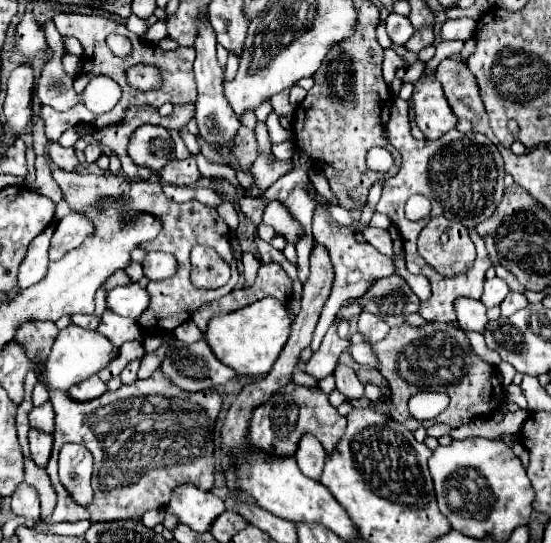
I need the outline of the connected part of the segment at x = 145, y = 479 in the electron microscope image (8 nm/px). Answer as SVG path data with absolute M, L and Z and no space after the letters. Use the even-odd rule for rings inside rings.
M157 369L151 379L123 385L115 393L105 393L93 401L71 401L69 393L49 391L55 409L55 443L47 465L47 473L57 491L57 507L49 523L61 521L115 521L141 519L149 509L163 509L177 485L191 483L203 491L211 491L215 483L213 429L221 411L221 397L215 389L197 393L177 389L169 377ZM65 443L85 445L93 459L93 503L75 505L69 491L57 475L57 457Z

